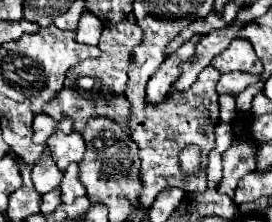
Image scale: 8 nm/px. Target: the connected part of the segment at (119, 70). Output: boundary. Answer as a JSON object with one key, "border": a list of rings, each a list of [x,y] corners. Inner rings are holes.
{"border":[[[122,20],[116,24],[104,24],[102,38],[100,38],[100,56],[98,58],[88,58],[76,66],[72,66],[66,74],[64,86],[60,94],[50,100],[48,104],[42,106],[42,114],[60,120],[60,118],[72,118],[74,120],[74,130],[80,132],[90,116],[110,116],[116,122],[126,122],[128,120],[128,104],[124,98],[124,86],[128,82],[128,58],[130,50],[140,42],[140,32],[138,24],[134,20]]]}

